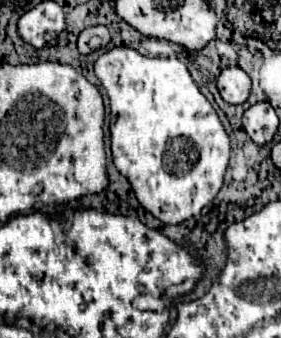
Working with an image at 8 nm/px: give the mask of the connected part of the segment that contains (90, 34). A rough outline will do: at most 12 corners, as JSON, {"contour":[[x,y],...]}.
{"contour":[[92,26],[80,32],[78,50],[90,54],[110,44],[106,26]]}

